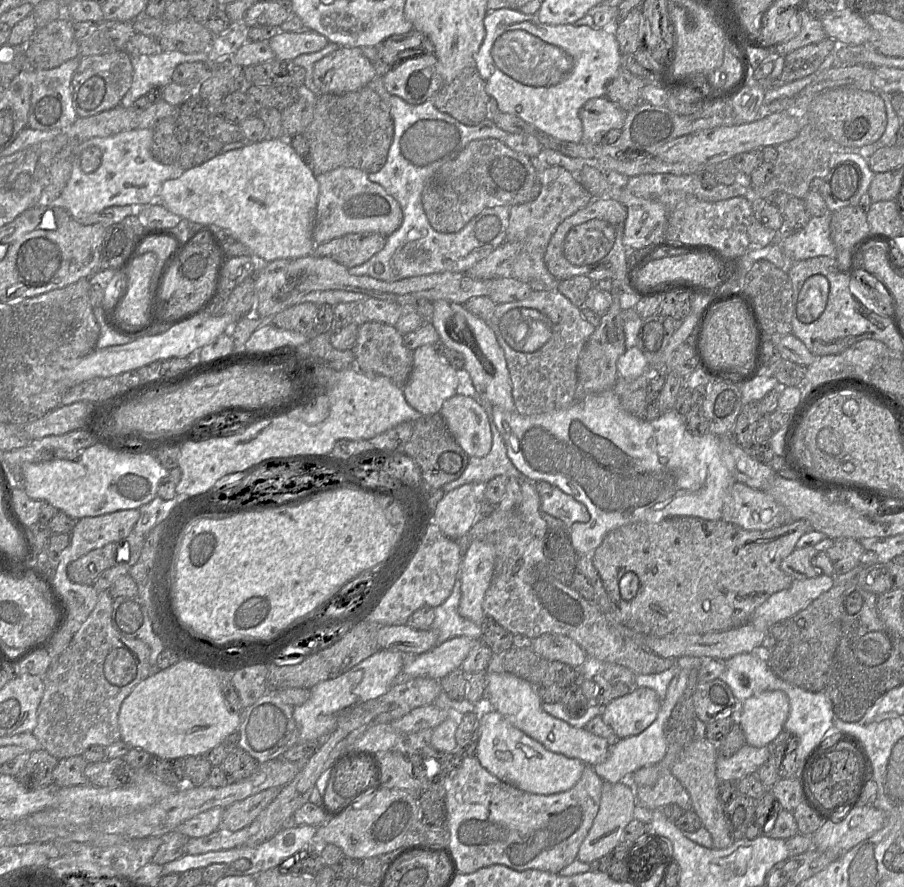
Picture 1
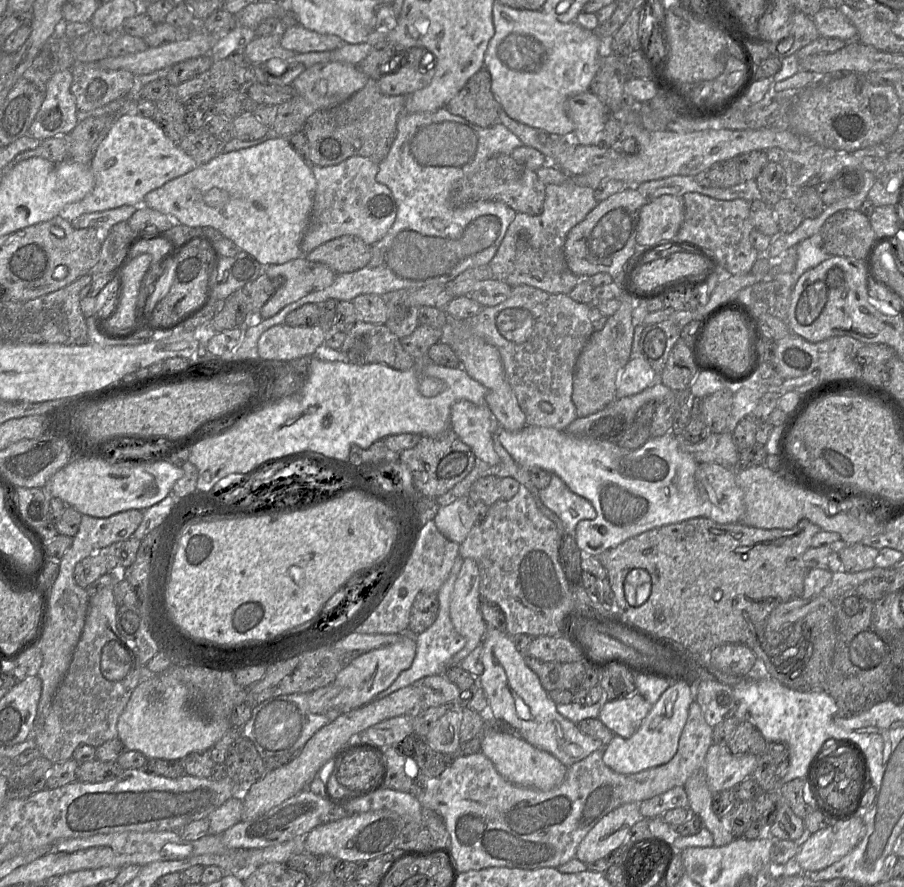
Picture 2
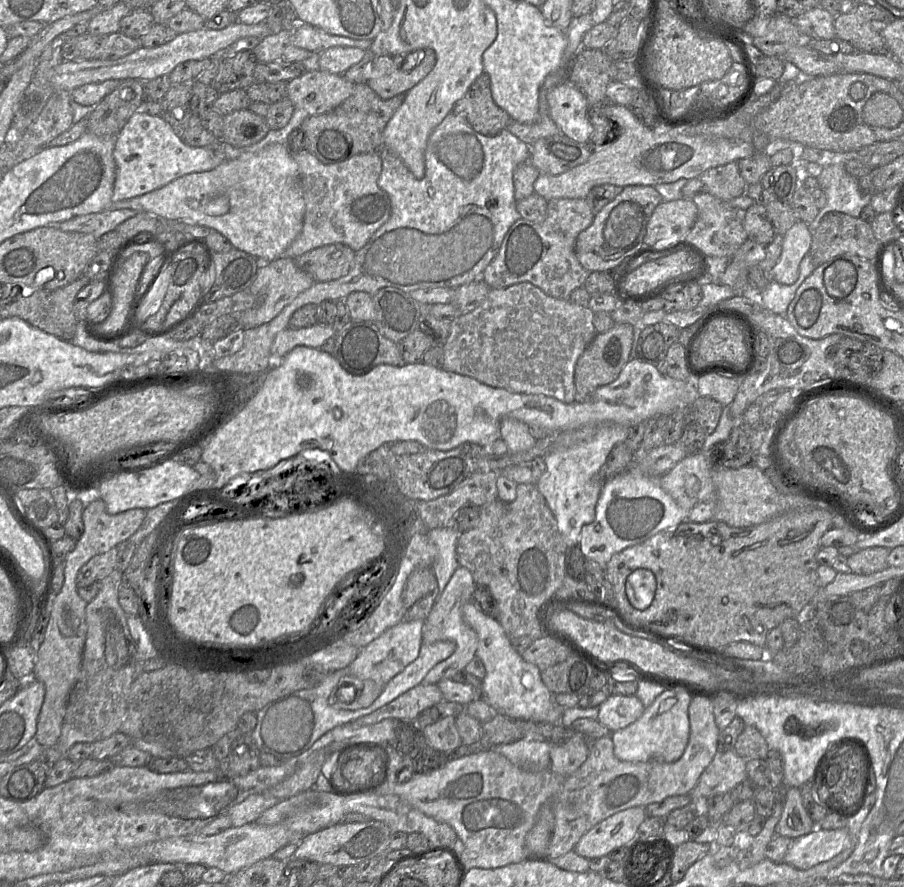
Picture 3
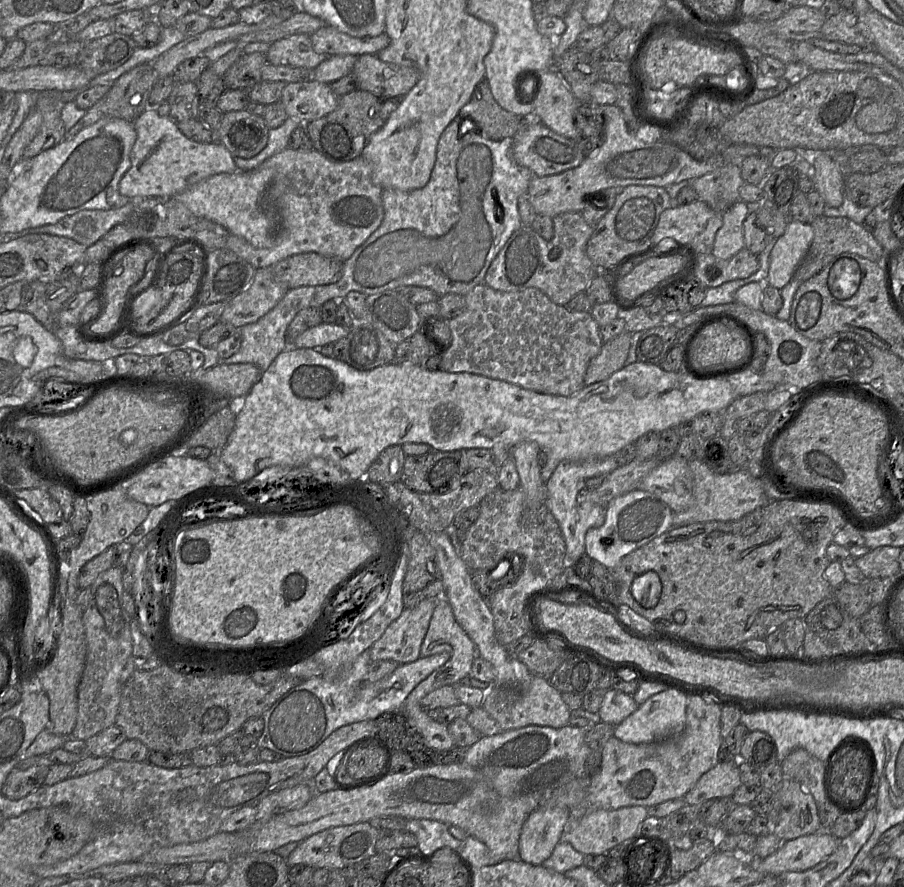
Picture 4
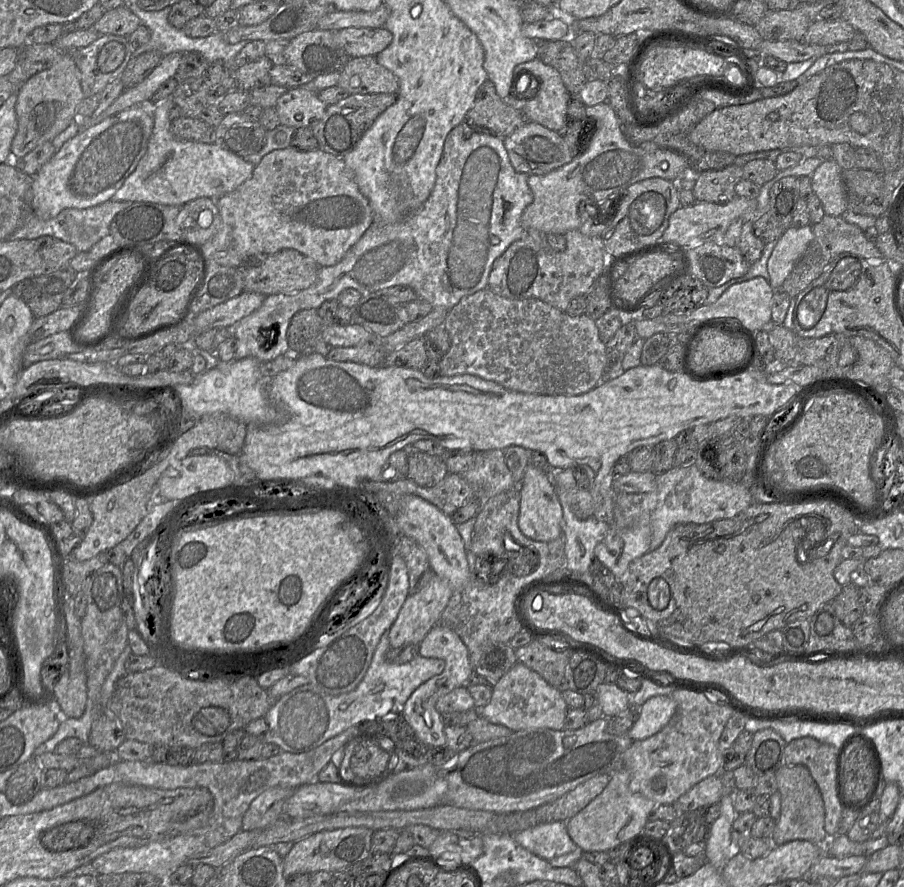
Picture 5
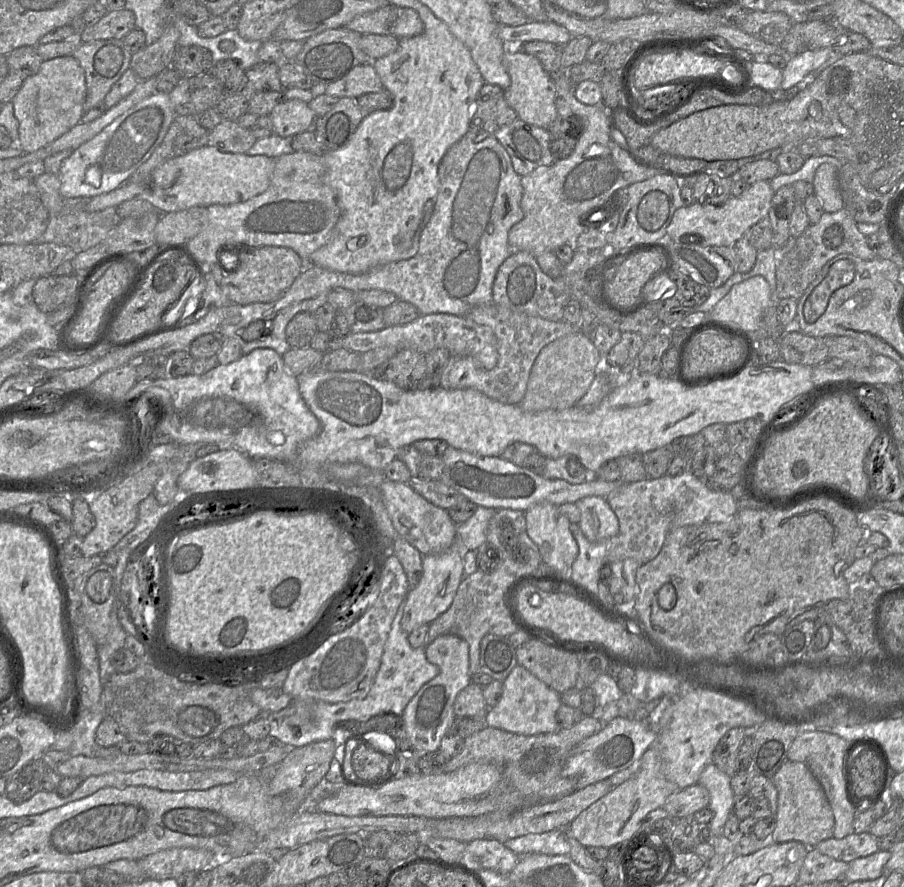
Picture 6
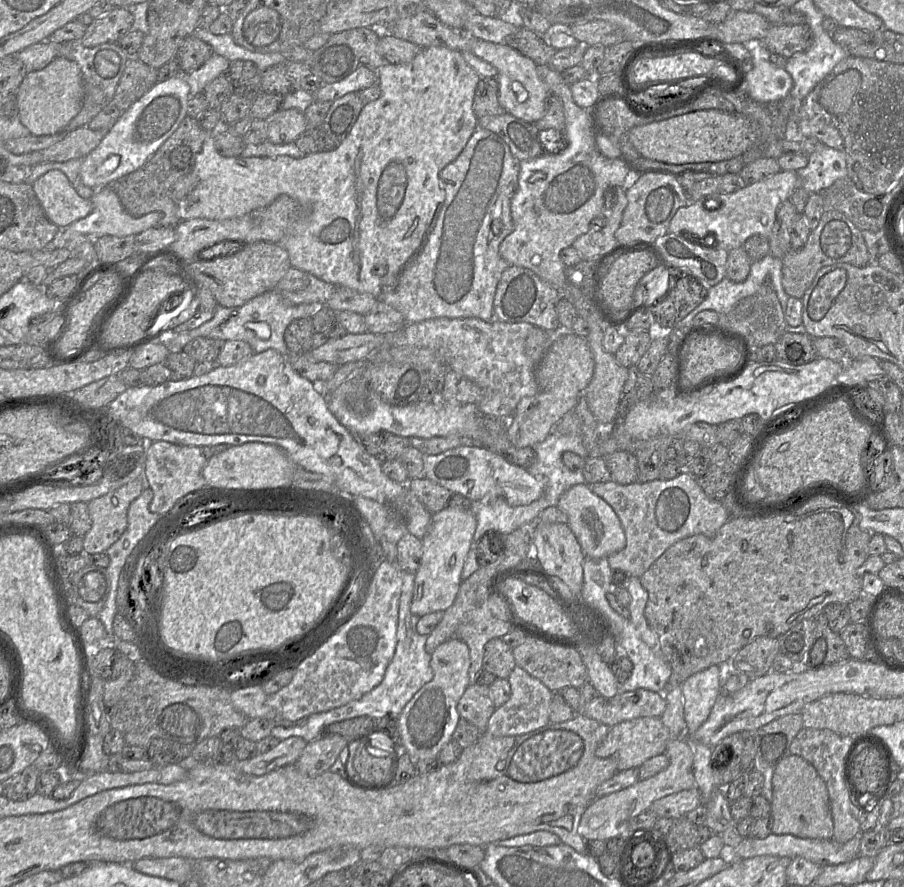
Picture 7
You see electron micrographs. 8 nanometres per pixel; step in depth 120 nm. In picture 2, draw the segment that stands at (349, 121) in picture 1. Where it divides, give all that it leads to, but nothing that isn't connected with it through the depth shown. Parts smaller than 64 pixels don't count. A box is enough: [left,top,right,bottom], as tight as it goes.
[302,79,405,167]

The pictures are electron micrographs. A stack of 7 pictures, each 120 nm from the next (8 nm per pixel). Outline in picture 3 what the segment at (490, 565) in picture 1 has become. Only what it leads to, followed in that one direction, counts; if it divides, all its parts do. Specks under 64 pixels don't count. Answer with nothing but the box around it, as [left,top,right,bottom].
[421,566,478,684]

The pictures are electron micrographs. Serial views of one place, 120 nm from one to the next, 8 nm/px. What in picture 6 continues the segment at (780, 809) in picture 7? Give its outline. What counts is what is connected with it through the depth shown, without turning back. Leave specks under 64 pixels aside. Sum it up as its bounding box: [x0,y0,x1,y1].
[770,759,834,848]

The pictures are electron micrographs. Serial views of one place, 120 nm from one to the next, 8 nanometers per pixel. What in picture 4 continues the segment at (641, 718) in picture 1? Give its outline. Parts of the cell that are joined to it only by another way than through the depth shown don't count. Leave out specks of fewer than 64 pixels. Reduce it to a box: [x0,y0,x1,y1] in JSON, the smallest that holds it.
[598,687,638,726]

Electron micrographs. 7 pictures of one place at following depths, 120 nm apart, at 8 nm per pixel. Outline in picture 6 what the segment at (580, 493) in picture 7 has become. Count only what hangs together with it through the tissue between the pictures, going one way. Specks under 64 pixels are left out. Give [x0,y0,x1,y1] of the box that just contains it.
[578,496,619,542]

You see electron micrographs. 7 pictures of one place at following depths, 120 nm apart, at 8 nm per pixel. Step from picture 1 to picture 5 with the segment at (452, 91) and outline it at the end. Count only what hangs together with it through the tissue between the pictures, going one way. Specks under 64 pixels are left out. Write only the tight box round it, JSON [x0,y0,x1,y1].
[464,80,527,138]

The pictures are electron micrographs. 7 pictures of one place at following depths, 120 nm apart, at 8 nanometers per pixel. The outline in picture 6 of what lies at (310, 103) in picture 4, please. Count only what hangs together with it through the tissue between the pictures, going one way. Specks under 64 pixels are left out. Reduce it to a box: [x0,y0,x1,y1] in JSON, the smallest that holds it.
[269,99,316,137]

